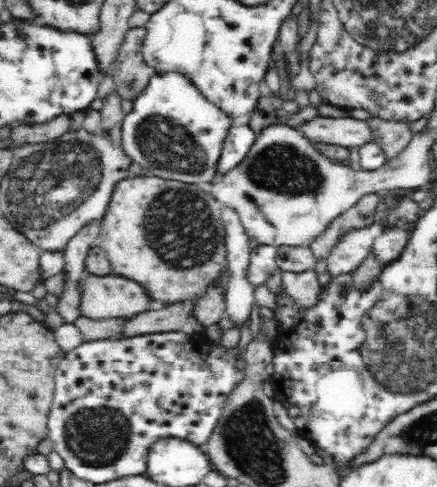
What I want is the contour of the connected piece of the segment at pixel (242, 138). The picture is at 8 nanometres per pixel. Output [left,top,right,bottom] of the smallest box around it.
[213,124,256,182]

